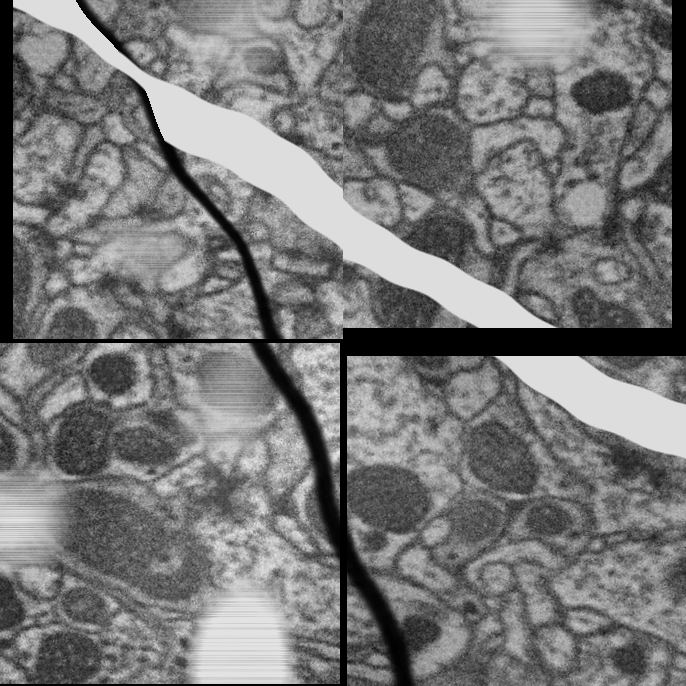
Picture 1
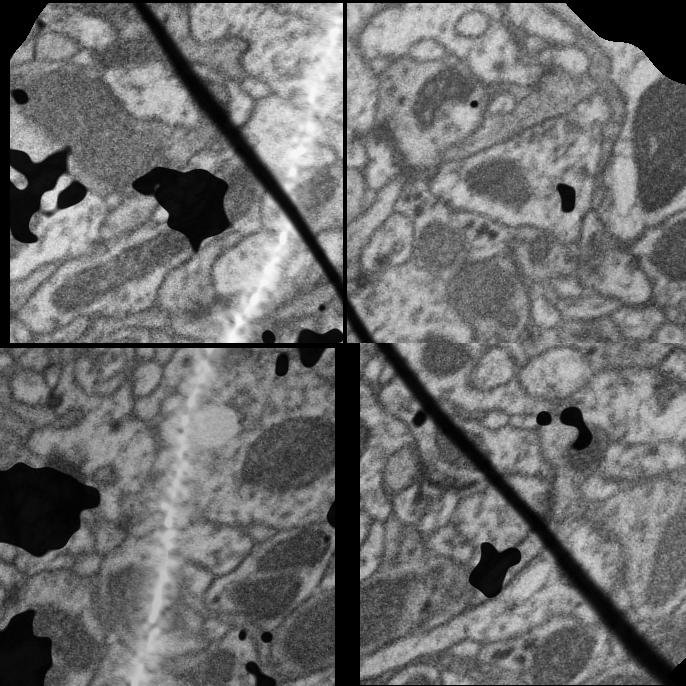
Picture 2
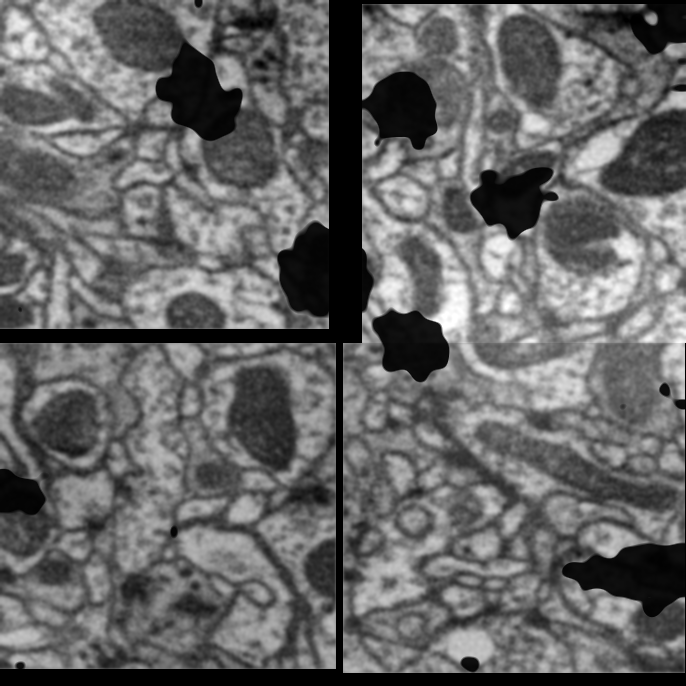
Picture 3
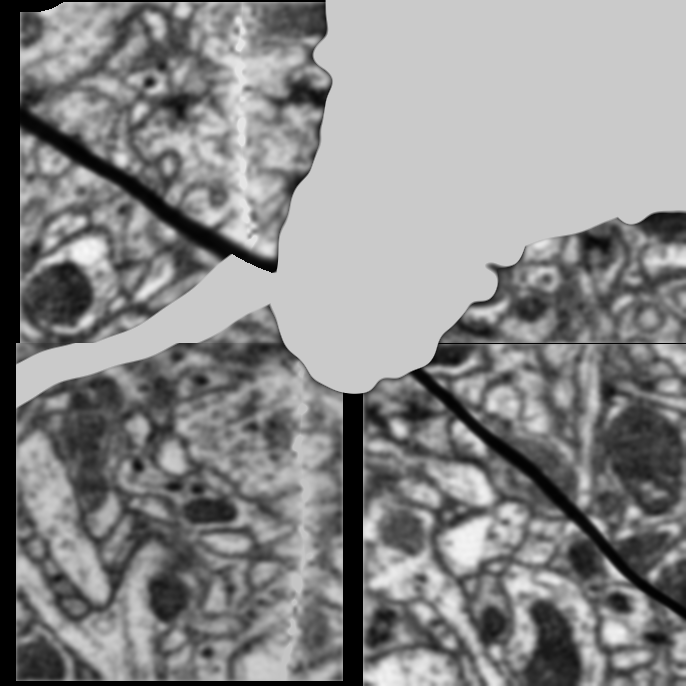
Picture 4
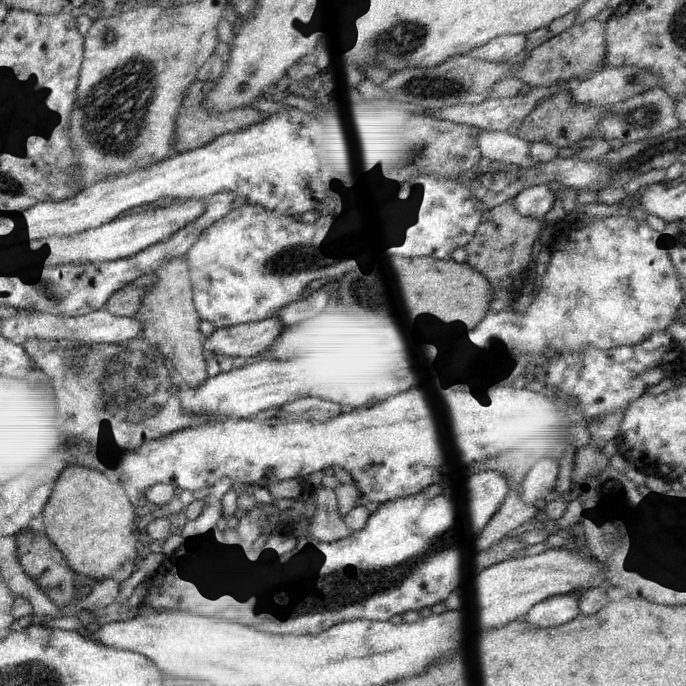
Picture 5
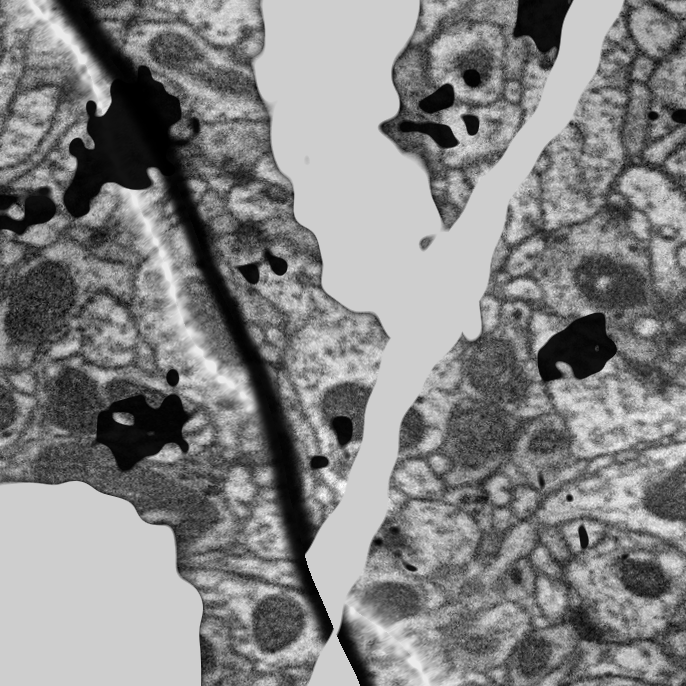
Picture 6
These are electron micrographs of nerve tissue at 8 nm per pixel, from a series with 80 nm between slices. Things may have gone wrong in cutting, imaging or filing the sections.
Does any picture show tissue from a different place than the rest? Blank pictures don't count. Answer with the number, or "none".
5

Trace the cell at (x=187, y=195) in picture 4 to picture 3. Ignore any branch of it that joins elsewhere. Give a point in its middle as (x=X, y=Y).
(x=393, y=577)

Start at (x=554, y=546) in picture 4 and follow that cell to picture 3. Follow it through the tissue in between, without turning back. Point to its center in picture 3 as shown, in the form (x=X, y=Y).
(x=408, y=200)

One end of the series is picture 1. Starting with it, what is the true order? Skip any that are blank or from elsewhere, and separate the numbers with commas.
1, 6, 2, 3, 4

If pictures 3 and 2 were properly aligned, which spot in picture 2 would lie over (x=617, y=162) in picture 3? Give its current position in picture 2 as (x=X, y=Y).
(x=644, y=177)

